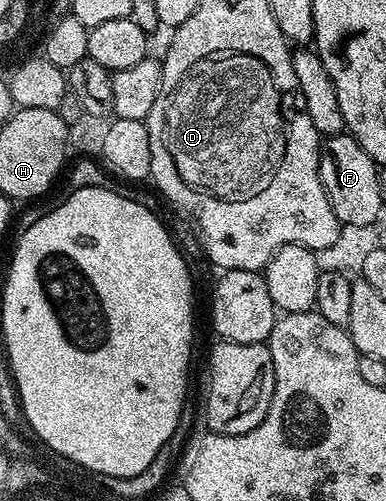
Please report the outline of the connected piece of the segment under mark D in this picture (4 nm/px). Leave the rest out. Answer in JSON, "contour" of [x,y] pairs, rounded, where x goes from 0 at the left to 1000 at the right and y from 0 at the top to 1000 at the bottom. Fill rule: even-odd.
{"contour":[[[567,106],[541,118],[526,118],[518,126],[505,126],[484,142],[484,150],[459,170],[459,178],[443,184],[433,210],[433,248],[427,265],[433,267],[433,287],[438,305],[448,313],[448,329],[459,329],[459,345],[500,377],[541,385],[554,397],[642,397],[648,389],[676,385],[687,369],[718,345],[728,329],[728,313],[738,313],[738,289],[744,287],[744,257],[738,251],[738,214],[723,208],[728,186],[707,162],[692,132],[666,114],[653,110],[614,110],[606,106]]]}

